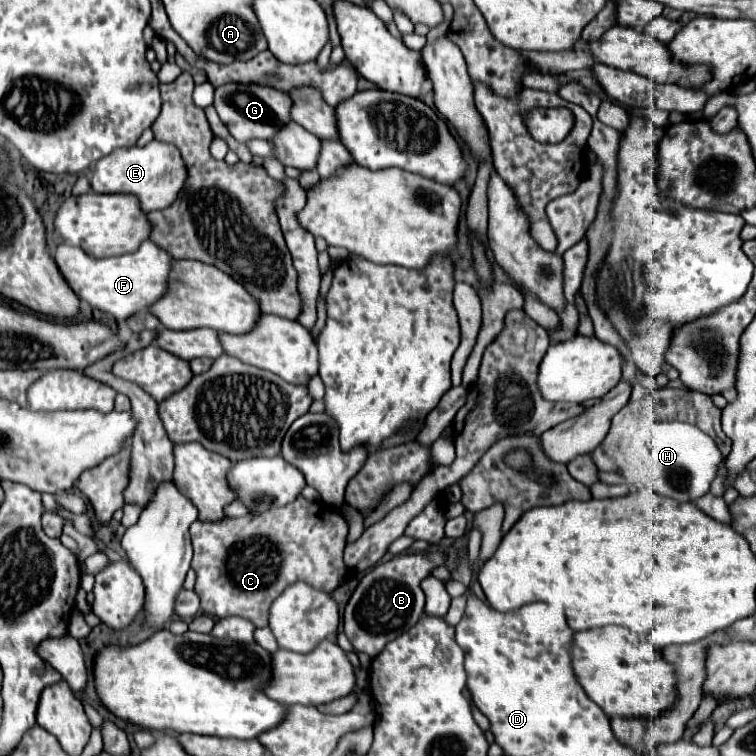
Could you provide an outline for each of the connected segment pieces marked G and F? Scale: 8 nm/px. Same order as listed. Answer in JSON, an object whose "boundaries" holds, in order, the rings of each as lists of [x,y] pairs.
{"boundaries":[[[[228,82],[224,86],[218,86],[214,92],[214,108],[220,116],[220,120],[224,122],[224,126],[228,128],[228,132],[238,140],[238,142],[248,142],[252,138],[262,138],[262,140],[270,140],[286,122],[290,122],[290,106],[292,100],[288,94],[284,94],[282,90],[272,90],[270,86],[256,86],[256,84],[248,84],[244,86],[244,82]]],[[[146,240],[138,248],[138,252],[100,260],[92,258],[90,254],[84,254],[84,250],[80,250],[78,246],[60,244],[54,252],[54,262],[80,300],[88,302],[92,308],[98,308],[100,312],[108,312],[118,324],[122,324],[128,316],[140,310],[148,310],[150,304],[164,296],[172,256],[168,256],[150,240]]]]}

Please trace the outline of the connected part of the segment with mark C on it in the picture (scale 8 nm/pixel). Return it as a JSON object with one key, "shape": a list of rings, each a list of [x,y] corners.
{"shape":[[[298,496],[294,502],[276,510],[266,510],[264,514],[258,516],[224,518],[222,522],[196,520],[190,526],[190,536],[194,546],[192,568],[196,572],[194,592],[200,598],[202,612],[218,618],[242,616],[248,618],[256,628],[264,628],[268,626],[270,604],[290,584],[302,580],[316,590],[324,592],[336,590],[346,576],[346,566],[342,562],[346,534],[348,534],[348,524],[338,512],[320,502],[310,502],[304,496]]]}

